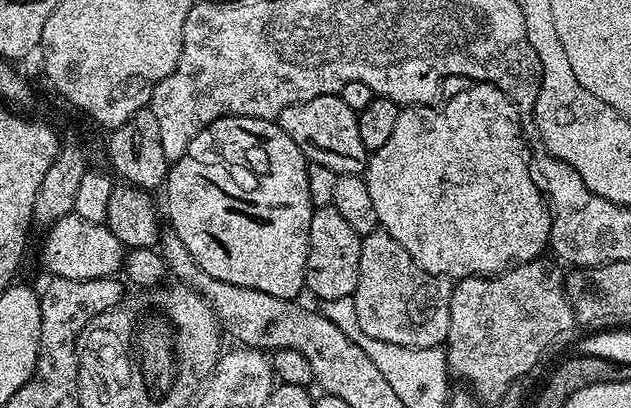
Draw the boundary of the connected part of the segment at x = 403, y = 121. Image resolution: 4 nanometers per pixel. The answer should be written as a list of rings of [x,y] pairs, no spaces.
[[[448,78],[442,83],[441,90],[444,95],[455,95],[447,99],[444,97],[438,104],[400,109],[397,125],[394,126],[388,142],[368,157],[365,177],[369,196],[373,200],[373,209],[379,217],[380,227],[386,230],[389,236],[393,236],[393,240],[397,240],[397,244],[401,244],[401,248],[405,248],[405,252],[409,252],[409,256],[413,256],[413,260],[417,260],[417,264],[421,264],[421,268],[425,268],[428,274],[438,274],[448,280],[503,274],[514,266],[520,266],[540,257],[548,249],[551,240],[551,208],[547,204],[543,191],[539,189],[531,175],[529,154],[523,141],[523,126],[519,123],[519,113],[514,104],[505,96],[505,92],[501,92],[488,82]]]

